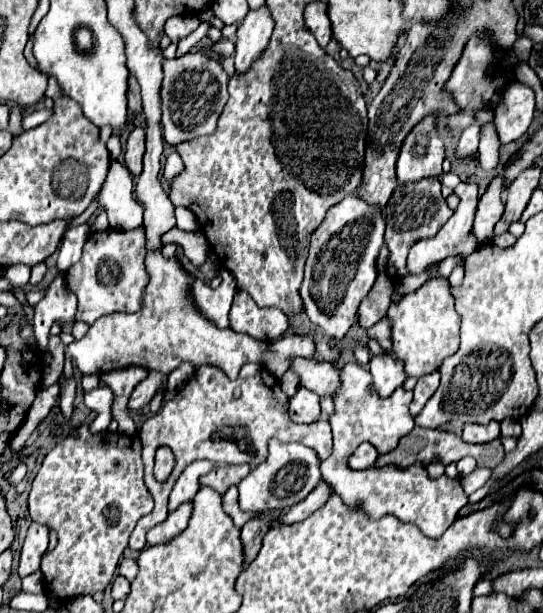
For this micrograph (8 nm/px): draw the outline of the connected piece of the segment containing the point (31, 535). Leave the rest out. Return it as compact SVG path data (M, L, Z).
M34 522L28 528L28 534L22 546L22 556L20 556L20 566L18 566L20 578L26 578L40 568L40 560L46 548L48 548L48 526Z

